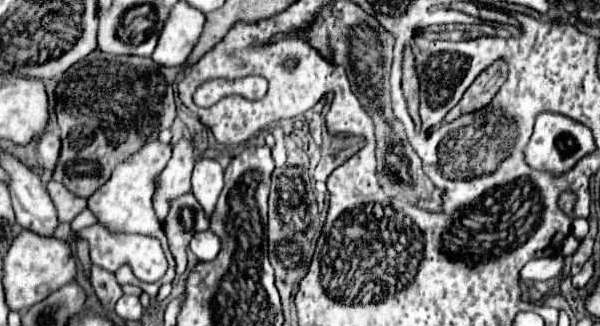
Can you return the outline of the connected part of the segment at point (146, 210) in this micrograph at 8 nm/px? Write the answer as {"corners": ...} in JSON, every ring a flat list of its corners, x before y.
{"corners":[[152,140,148,144,144,144,138,154,126,158,122,164,118,164,118,168,114,168,110,180,98,188,98,192,94,192,86,204,90,208,90,212,104,224,108,224,110,228,118,228,122,232,138,232,138,234,150,234,154,238,158,238,162,242,162,248,166,250,166,258,168,258,168,272,166,276,154,284,151,295,157,295,160,286,164,282,172,282,174,279,174,258,170,254,168,240,162,224,156,218,156,212,152,210,152,194,154,194,154,178,166,168,168,160,172,154,172,146,170,144,162,144,160,140]]}

